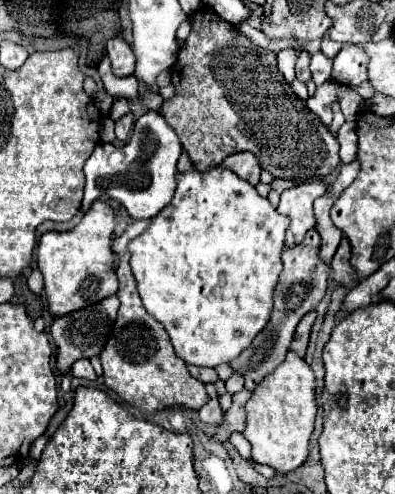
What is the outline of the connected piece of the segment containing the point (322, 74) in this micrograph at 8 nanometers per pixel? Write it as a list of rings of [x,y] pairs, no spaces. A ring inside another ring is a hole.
[[[321,51],[315,53],[315,55],[311,55],[311,75],[313,75],[313,83],[317,87],[323,85],[325,81],[329,81],[331,67],[333,67],[333,61],[327,59]]]

